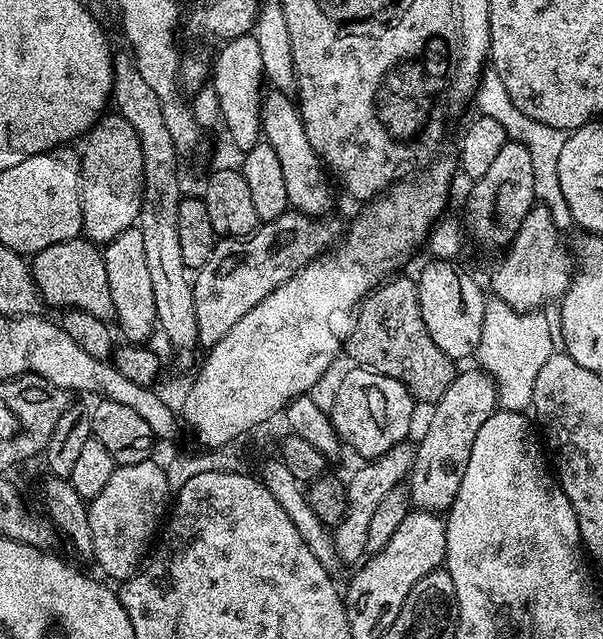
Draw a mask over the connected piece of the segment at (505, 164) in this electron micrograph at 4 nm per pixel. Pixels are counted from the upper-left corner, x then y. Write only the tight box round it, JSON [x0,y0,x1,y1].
[463,140,537,249]

